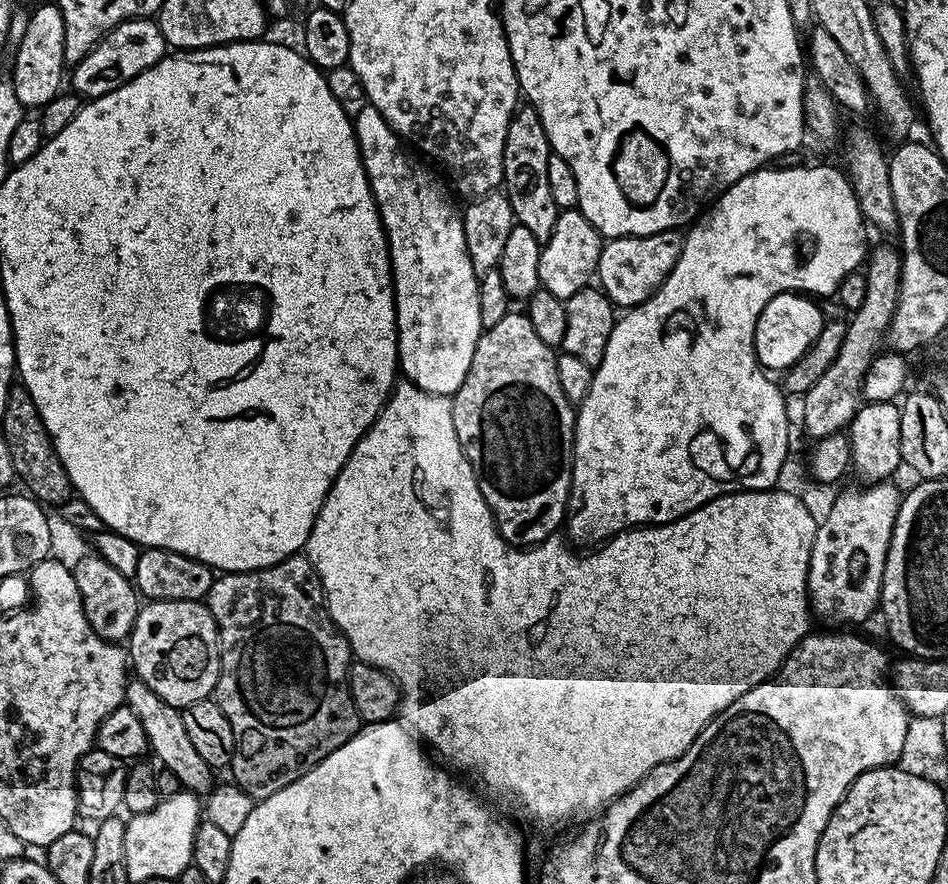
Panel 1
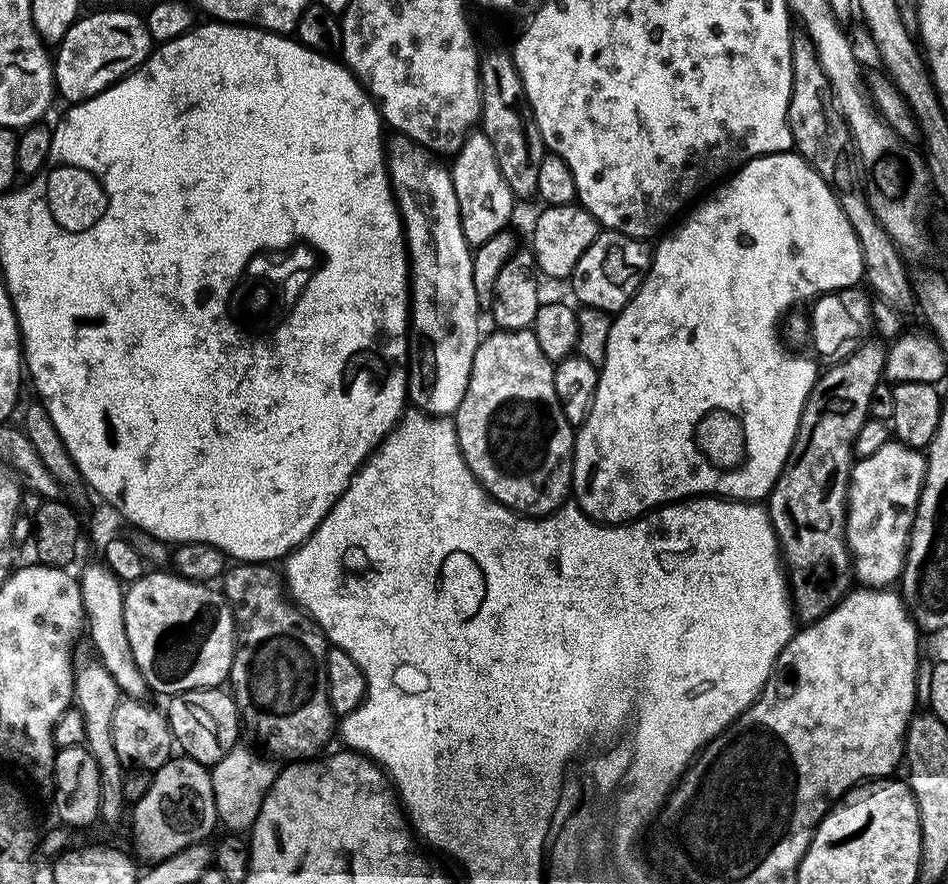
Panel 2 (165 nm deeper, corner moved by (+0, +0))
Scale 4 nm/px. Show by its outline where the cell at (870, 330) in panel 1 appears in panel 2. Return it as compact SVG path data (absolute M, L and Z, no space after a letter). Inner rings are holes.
M865 342L860 345L858 350L854 350L854 354L850 354L845 360L836 360L833 368L828 368L819 373L816 378L816 385L810 390L808 401L804 403L804 409L800 415L800 425L796 431L796 440L792 443L792 449L788 455L788 460L784 463L784 468L780 472L780 476L774 482L772 492L766 497L766 511L772 528L776 531L776 538L782 553L783 563L786 565L786 579L790 585L790 595L794 601L794 612L801 621L811 622L822 618L829 612L831 608L836 607L840 600L848 595L854 584L854 573L852 570L852 554L848 550L848 542L844 539L844 523L848 517L848 480L852 477L852 466L854 463L854 453L852 447L858 438L858 430L862 430L864 421L869 419L868 407L870 406L870 394L874 394L874 386L882 383L884 376L884 357L886 355L883 347L872 344L873 342Z

